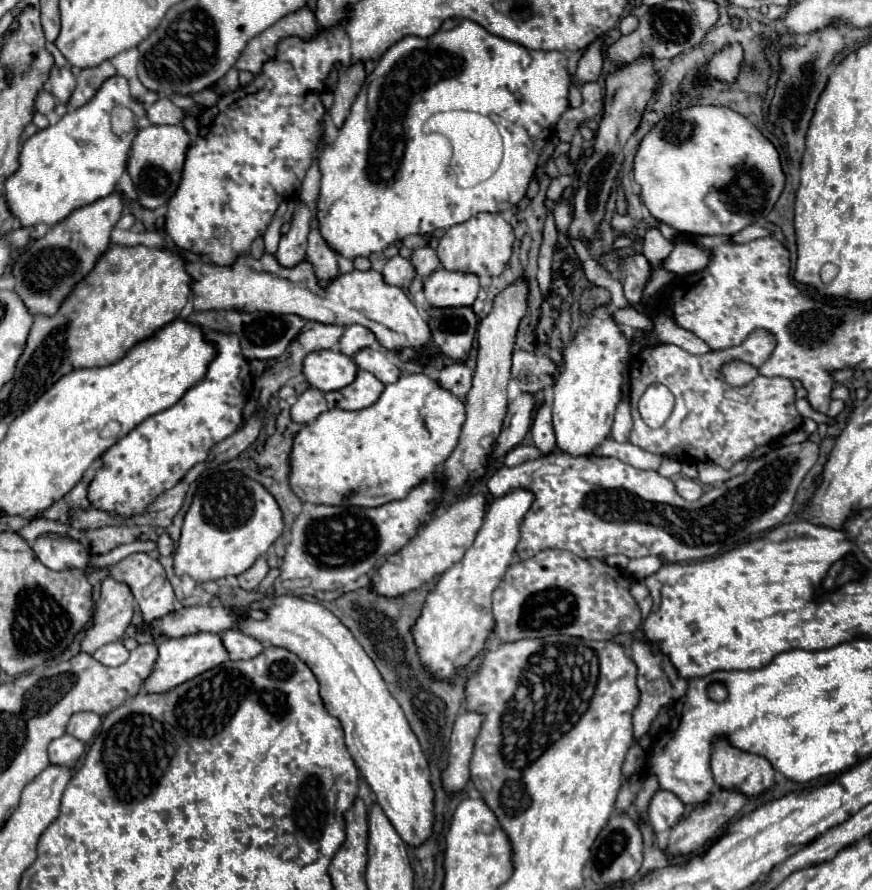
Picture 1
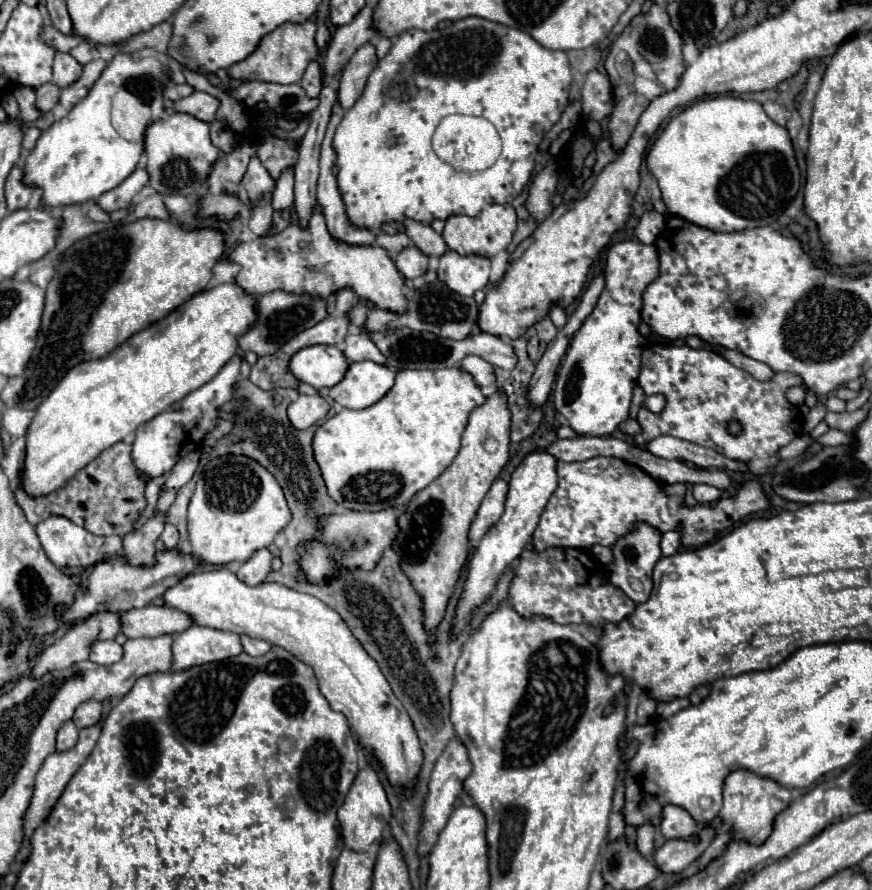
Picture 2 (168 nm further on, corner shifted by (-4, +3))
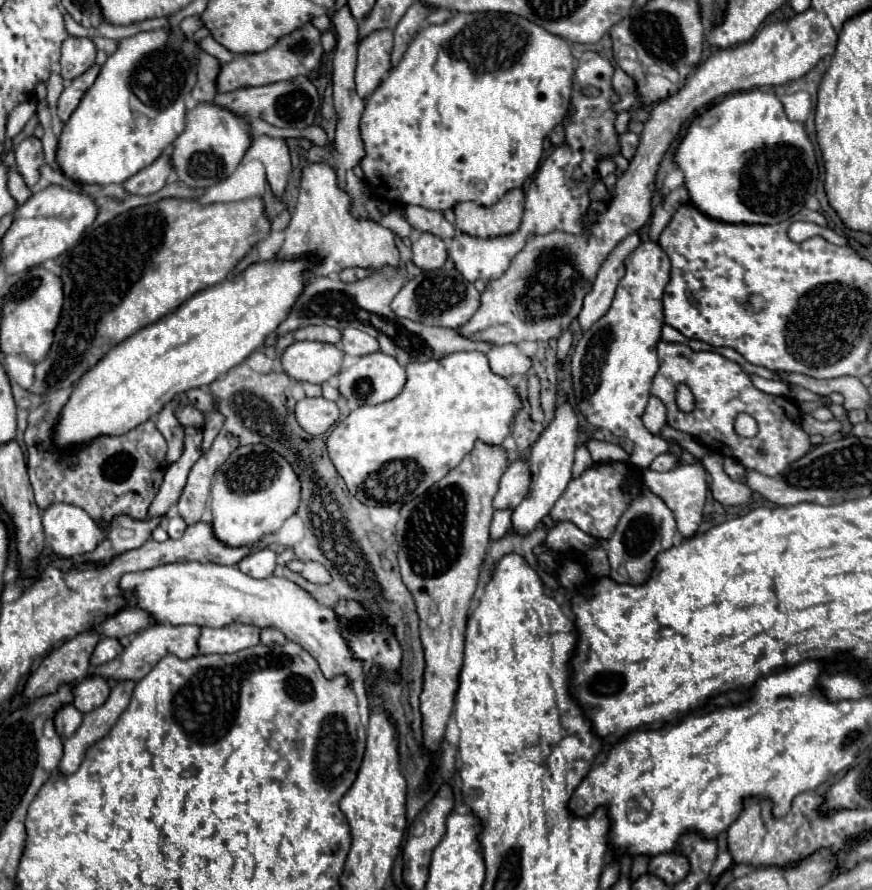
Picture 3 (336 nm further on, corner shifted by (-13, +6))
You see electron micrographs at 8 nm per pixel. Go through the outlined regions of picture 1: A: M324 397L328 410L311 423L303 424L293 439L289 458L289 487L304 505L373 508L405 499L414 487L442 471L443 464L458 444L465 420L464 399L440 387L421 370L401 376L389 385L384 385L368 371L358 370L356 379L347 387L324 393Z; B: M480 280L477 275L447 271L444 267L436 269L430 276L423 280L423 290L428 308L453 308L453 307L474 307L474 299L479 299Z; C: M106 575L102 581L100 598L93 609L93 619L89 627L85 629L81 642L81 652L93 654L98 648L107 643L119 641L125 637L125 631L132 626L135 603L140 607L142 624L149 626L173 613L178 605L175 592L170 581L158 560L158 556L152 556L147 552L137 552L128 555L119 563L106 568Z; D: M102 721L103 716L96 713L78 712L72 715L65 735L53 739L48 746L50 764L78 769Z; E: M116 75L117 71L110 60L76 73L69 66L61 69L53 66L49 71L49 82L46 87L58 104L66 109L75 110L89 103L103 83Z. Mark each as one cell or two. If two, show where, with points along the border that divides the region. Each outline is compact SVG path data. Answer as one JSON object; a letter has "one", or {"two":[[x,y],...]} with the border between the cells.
{"A":{"two":[[385,385],[378,398],[364,408],[357,410],[329,408]]},"B":"one","C":{"two":[[107,574],[124,582],[131,591],[135,602]]},"D":{"two":[[65,734],[71,734],[87,745]]},"E":{"two":[[76,73],[74,76],[76,84],[65,106]]}}

